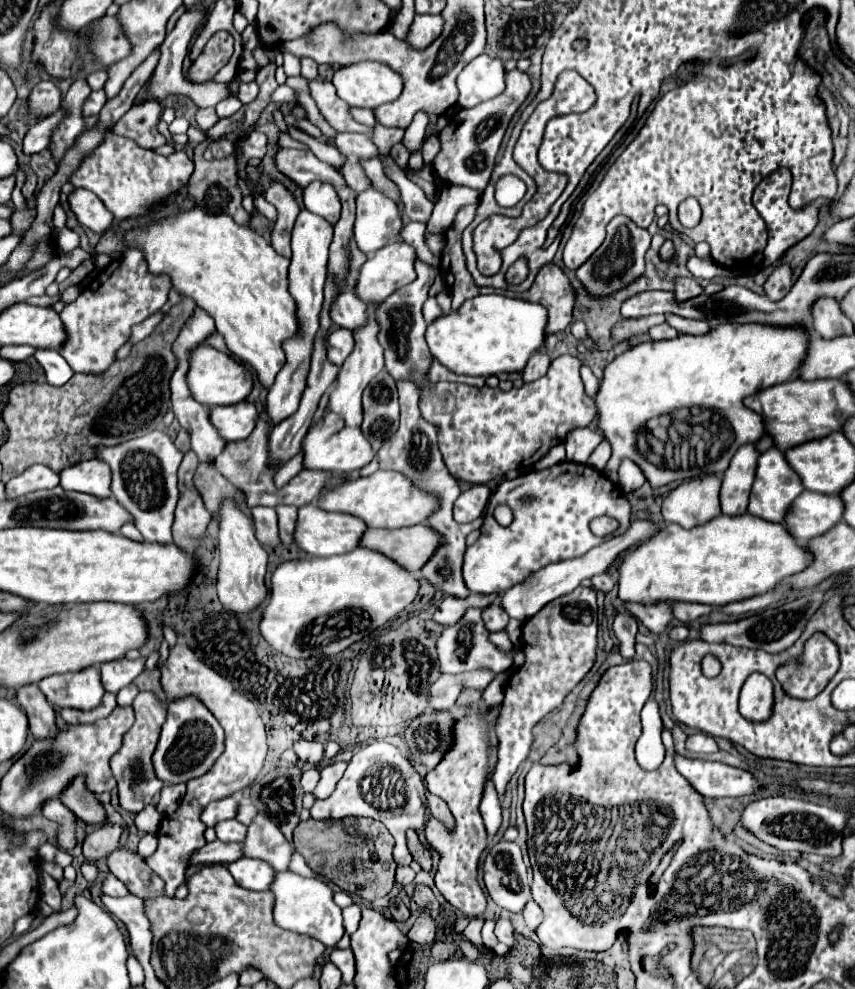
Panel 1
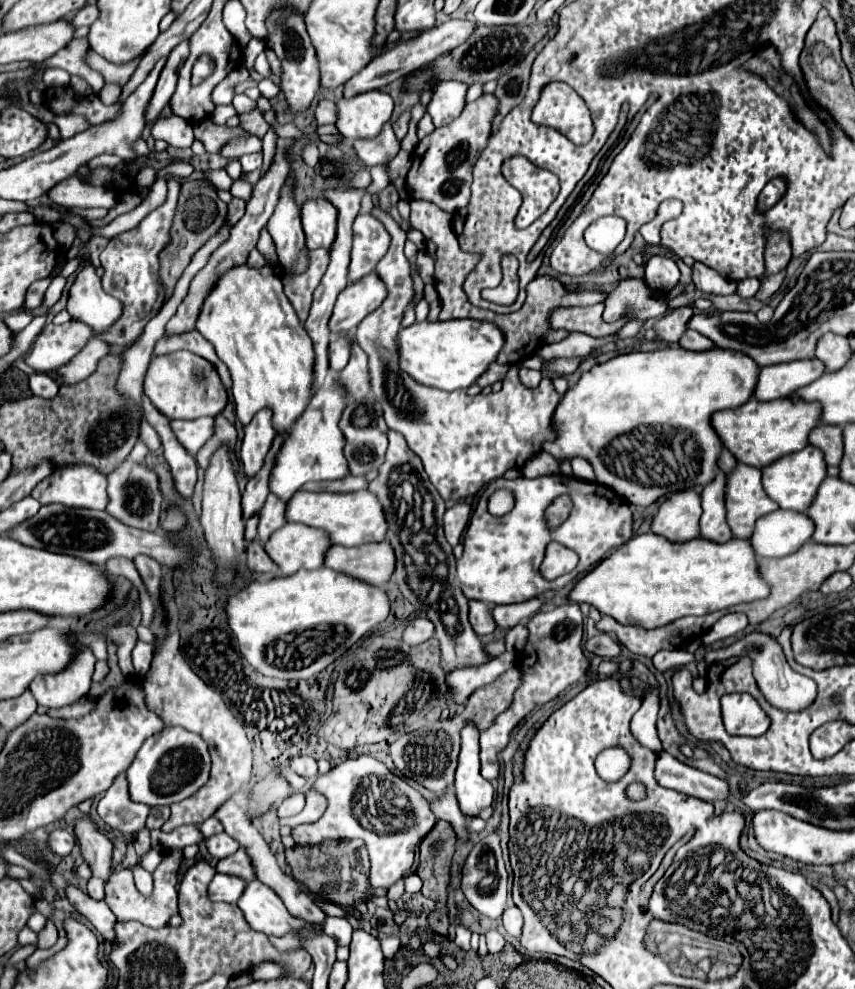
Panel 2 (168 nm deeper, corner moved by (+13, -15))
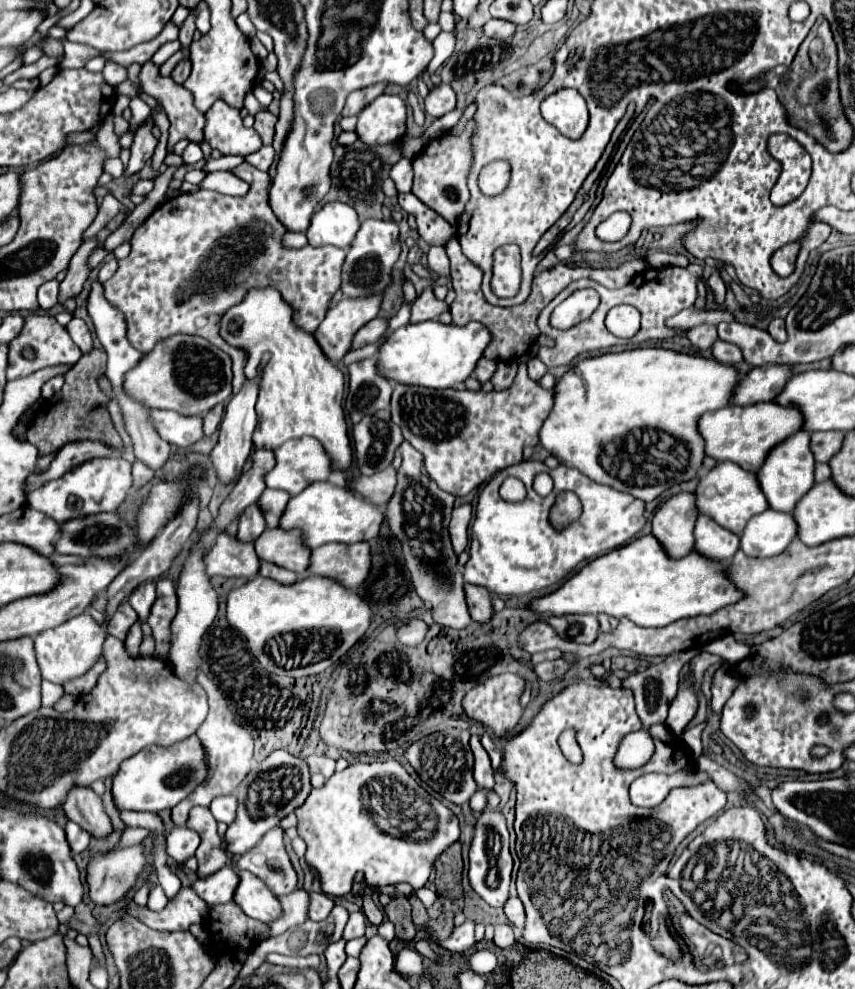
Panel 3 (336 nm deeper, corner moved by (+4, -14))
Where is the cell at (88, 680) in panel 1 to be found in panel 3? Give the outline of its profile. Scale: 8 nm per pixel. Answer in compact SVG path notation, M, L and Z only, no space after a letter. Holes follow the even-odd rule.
M79 614L67 622L63 622L57 628L49 628L35 636L35 654L37 664L41 668L41 674L45 680L55 684L65 684L71 678L77 678L85 674L93 662L101 656L101 646L105 642L105 632L99 628L99 624L89 614Z

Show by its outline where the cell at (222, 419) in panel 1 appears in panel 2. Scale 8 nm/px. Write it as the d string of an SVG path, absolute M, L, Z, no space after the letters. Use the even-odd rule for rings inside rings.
M210 417L192 419L192 421L172 421L170 425L178 441L186 447L186 451L190 451L190 455L196 455L214 433L214 419Z

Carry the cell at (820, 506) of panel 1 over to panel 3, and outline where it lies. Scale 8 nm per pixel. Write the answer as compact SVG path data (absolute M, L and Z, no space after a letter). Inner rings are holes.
M765 510L751 518L741 534L741 550L753 558L771 558L781 554L797 536L791 514Z

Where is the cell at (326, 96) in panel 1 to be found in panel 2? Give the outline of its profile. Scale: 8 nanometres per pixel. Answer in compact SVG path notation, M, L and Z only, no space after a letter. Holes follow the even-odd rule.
M322 99L316 107L316 123L318 125L328 125L336 121L336 105L328 99Z

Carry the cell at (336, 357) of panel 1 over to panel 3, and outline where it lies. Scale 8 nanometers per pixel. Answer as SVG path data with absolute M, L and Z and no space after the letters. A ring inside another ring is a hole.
M373 318L371 322L367 322L367 324L355 334L355 338L353 338L353 348L379 342L379 340L385 336L387 326L389 326L389 320L387 320L387 318Z

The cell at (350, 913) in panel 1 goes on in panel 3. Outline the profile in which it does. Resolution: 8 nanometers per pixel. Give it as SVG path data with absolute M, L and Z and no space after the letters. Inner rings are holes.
M359 910L359 912L351 912L349 914L349 922L343 930L343 938L345 940L353 940L353 938L359 938L365 934L365 924L367 924L367 918L365 914Z

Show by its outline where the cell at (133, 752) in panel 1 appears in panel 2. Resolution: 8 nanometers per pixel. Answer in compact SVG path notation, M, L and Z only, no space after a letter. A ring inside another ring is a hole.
M126 773L114 779L112 787L106 791L106 795L98 803L100 819L108 827L120 831L124 837L130 837L140 829L144 829L148 813L150 813L150 807L146 807L144 803L134 803L130 799Z

